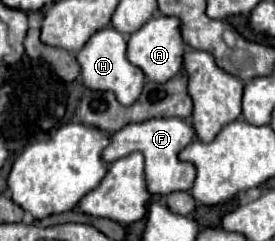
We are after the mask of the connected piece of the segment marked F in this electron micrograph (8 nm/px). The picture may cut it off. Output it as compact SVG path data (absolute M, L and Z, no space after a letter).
M170 117L170 119L150 119L144 123L130 123L110 137L110 145L102 151L104 163L114 163L134 151L140 151L146 161L146 185L152 195L168 195L174 191L190 191L196 179L196 169L192 163L178 159L178 153L194 141L194 129L188 121Z

